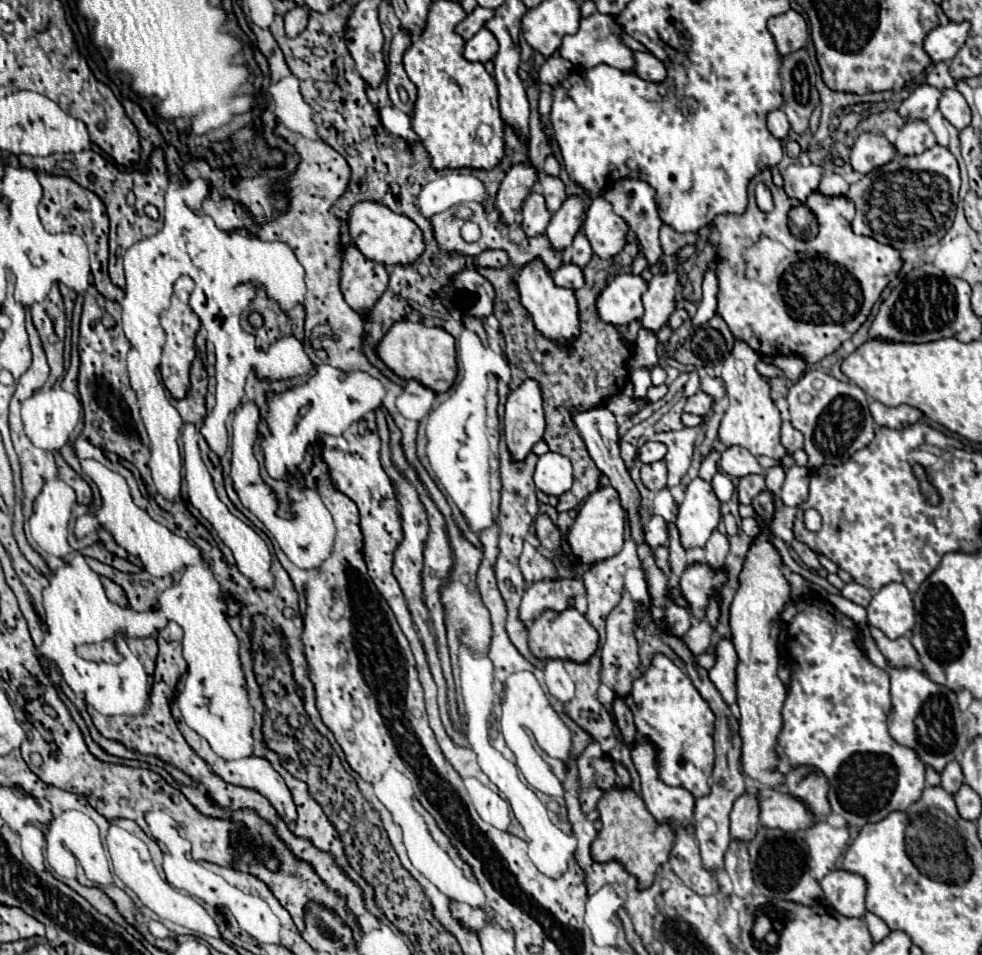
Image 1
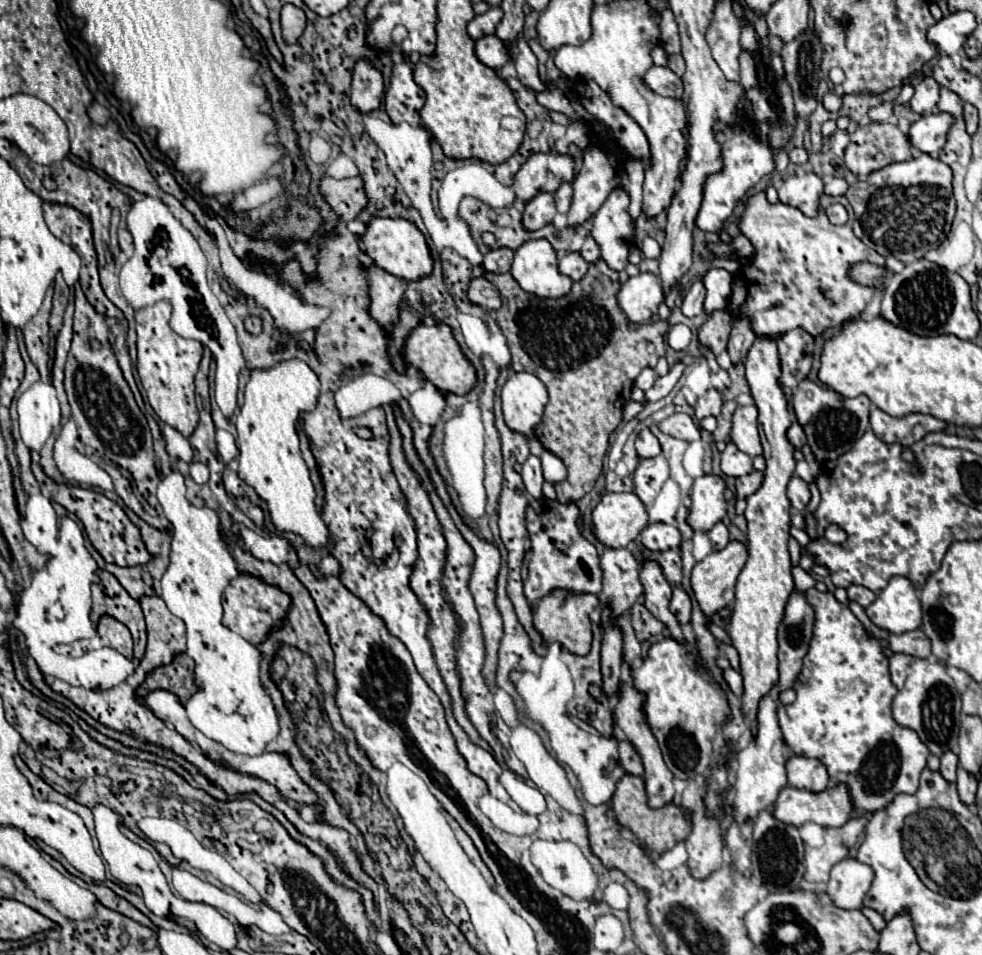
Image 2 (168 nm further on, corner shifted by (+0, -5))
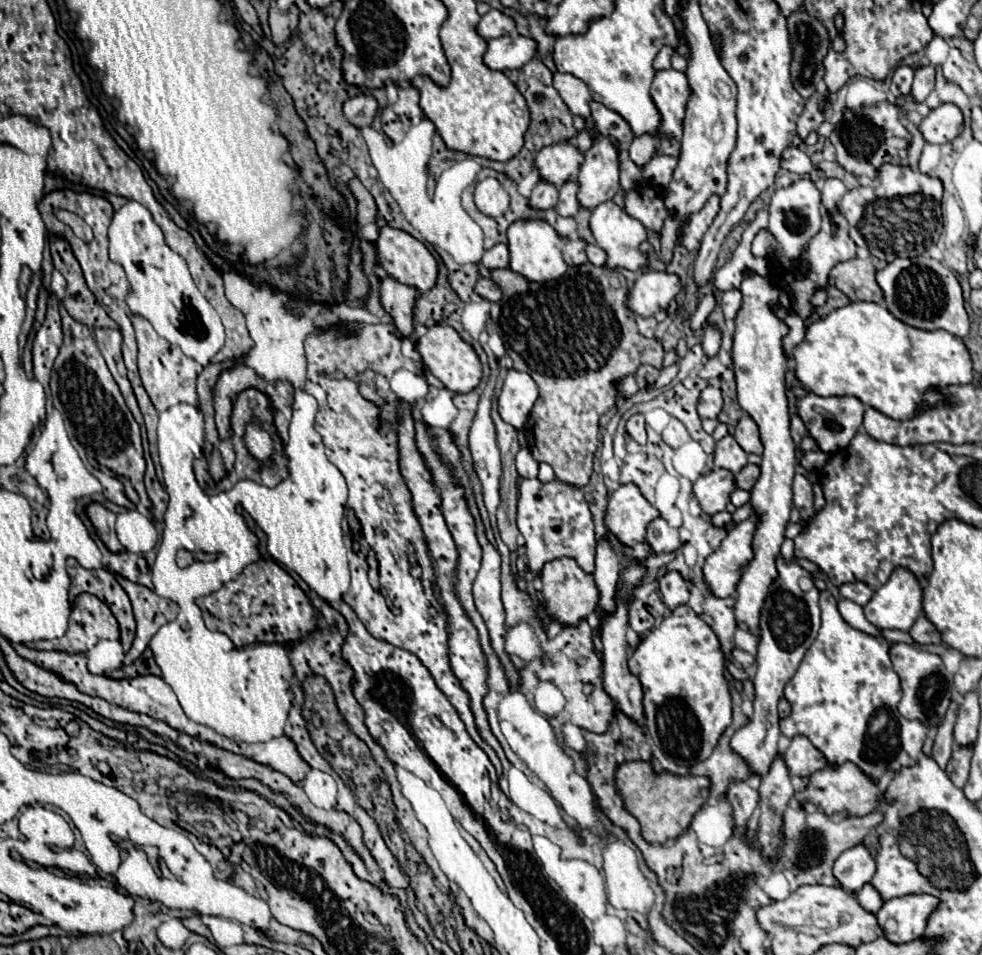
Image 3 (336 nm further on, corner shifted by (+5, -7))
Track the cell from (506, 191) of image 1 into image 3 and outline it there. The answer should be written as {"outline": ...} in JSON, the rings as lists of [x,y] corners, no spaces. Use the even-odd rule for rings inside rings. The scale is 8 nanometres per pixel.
{"outline":[[[563,142],[543,148],[535,158],[535,170],[539,172],[539,178],[545,182],[551,182],[553,186],[563,186],[565,182],[575,182],[575,170],[579,172],[583,154]]]}

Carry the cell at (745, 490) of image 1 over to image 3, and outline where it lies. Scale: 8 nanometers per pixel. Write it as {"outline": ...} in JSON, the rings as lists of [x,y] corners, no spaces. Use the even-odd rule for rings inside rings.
{"outline":[[[747,464],[747,466],[735,476],[735,486],[741,488],[741,490],[749,490],[749,488],[753,488],[757,476],[759,476],[759,466]]]}

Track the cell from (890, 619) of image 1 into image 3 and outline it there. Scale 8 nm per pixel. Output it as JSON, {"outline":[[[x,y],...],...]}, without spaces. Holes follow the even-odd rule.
{"outline":[[[897,568],[891,578],[879,588],[875,590],[871,602],[865,606],[865,618],[877,626],[879,630],[883,628],[895,628],[895,630],[903,630],[909,632],[909,628],[915,624],[915,620],[921,616],[921,586],[917,582],[917,578],[905,570],[905,568]]]}

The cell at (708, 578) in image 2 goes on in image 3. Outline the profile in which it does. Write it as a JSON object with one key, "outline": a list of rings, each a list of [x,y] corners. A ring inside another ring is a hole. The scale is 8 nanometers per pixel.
{"outline":[[[753,516],[737,524],[733,530],[729,530],[721,546],[707,556],[703,564],[703,576],[713,596],[717,598],[733,596],[737,576],[741,576],[741,568],[749,564],[749,560],[753,558],[751,538],[753,538]]]}

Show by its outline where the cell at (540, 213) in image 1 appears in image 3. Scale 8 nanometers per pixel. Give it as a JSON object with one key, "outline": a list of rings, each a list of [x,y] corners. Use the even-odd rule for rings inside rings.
{"outline":[[[541,180],[529,196],[529,206],[535,210],[551,210],[557,204],[557,196],[559,196],[557,188],[553,184]]]}

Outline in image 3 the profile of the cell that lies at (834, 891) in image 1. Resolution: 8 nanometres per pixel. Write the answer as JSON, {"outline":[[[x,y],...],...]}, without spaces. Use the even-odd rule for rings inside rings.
{"outline":[[[863,844],[845,850],[833,866],[833,876],[847,892],[861,890],[867,882],[871,882],[873,874],[875,874],[875,860]]]}

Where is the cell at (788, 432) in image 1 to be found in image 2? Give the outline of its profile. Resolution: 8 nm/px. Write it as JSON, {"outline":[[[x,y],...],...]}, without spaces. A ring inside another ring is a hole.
{"outline":[[[794,420],[794,424],[788,430],[788,440],[794,444],[794,448],[802,448],[806,444],[806,434],[802,430],[802,426]]]}

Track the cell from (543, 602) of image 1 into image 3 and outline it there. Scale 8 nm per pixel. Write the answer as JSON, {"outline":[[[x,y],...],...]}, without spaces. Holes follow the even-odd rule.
{"outline":[[[521,480],[519,482],[519,512],[517,512],[517,526],[521,536],[525,538],[529,570],[533,576],[541,576],[541,570],[547,562],[557,558],[573,558],[583,572],[593,574],[595,570],[595,532],[589,506],[583,498],[583,490],[573,488],[569,484],[561,484],[559,480],[553,482],[539,482]]]}

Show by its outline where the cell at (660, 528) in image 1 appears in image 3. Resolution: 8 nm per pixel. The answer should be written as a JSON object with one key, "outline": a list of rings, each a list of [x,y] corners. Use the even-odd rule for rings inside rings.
{"outline":[[[655,518],[647,526],[647,544],[653,548],[653,552],[675,552],[681,546],[679,530],[671,528],[663,518]]]}

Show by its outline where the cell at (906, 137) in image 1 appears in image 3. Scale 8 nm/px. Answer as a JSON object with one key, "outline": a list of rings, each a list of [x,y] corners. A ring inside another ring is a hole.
{"outline":[[[941,104],[919,124],[919,132],[929,144],[947,144],[963,128],[963,114],[955,104]]]}

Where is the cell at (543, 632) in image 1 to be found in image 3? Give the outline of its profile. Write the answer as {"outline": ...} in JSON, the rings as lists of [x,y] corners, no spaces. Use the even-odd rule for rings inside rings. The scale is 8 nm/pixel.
{"outline":[[[553,560],[549,564],[545,564],[543,572],[541,572],[541,594],[545,598],[545,612],[553,618],[559,620],[561,626],[577,626],[583,618],[587,618],[591,612],[595,612],[597,608],[597,600],[599,600],[599,592],[597,586],[593,582],[593,576],[585,576],[585,572],[581,572],[581,568],[577,568],[575,560]]]}

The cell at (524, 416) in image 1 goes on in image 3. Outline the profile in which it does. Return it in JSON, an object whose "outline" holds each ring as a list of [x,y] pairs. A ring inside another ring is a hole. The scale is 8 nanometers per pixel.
{"outline":[[[509,370],[499,394],[499,414],[513,428],[521,430],[529,418],[533,404],[539,398],[539,388],[527,372]]]}

